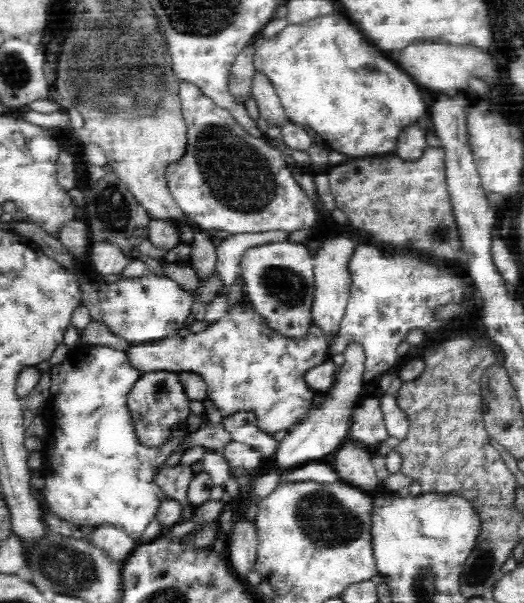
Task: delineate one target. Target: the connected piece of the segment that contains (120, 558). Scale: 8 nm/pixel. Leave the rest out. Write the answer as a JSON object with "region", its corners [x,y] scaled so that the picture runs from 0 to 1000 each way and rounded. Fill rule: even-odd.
{"region":[[[191,871],[181,876],[172,892],[179,907],[193,910],[210,927],[235,934],[263,900],[248,886],[216,871]]]}

